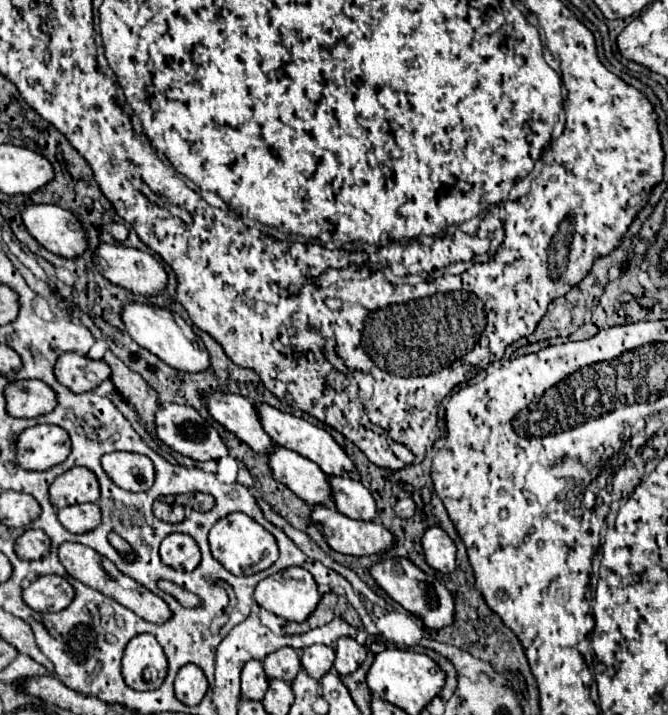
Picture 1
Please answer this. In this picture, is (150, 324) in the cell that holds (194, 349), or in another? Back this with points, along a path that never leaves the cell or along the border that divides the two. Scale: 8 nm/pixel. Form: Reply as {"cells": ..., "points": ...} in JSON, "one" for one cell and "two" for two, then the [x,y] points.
{"cells":"one","points":[[176,335]]}

